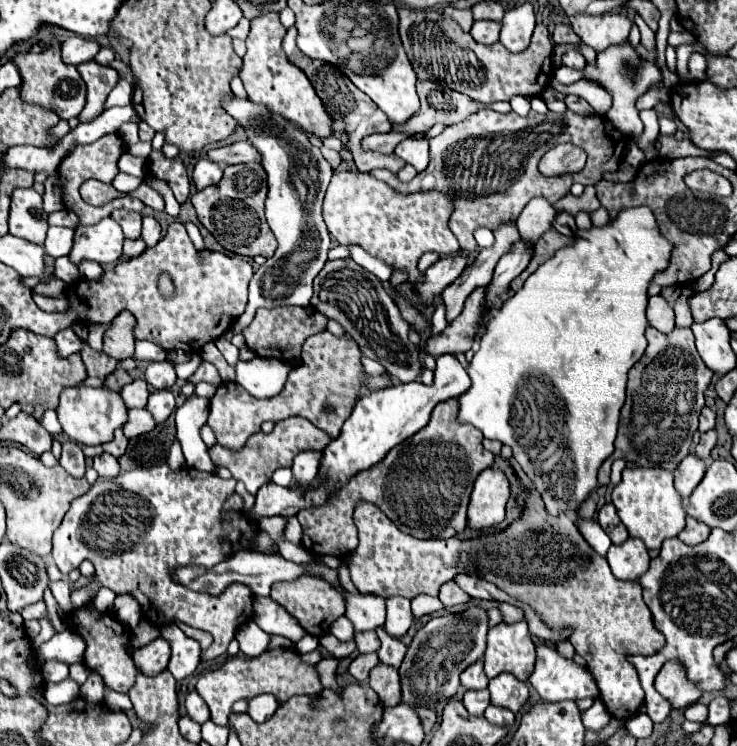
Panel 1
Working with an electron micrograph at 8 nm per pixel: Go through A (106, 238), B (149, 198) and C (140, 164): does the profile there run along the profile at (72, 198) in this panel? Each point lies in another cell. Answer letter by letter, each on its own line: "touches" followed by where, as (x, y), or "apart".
A: touches (94, 224)
B: touches (137, 198)
C: touches (118, 160)

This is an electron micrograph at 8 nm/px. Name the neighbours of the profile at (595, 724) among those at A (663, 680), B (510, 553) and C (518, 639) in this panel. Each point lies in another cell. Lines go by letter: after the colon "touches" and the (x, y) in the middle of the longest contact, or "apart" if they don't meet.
A: apart
B: touches (605, 707)
C: apart

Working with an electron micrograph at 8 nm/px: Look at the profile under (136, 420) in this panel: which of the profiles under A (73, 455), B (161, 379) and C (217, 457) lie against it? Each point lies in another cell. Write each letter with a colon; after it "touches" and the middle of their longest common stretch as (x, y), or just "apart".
A: apart
B: apart
C: apart

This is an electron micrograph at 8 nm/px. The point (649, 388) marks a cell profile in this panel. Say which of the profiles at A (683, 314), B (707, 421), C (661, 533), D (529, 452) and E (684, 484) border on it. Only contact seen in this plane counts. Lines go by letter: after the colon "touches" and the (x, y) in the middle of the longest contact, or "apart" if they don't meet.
A: touches (682, 327)
B: touches (698, 417)
C: touches (650, 467)
D: touches (619, 412)
E: touches (680, 461)

